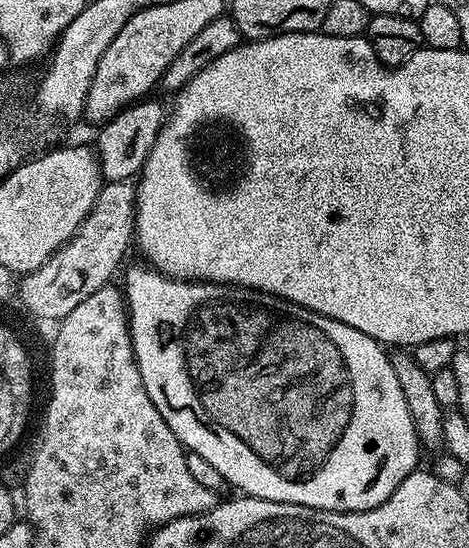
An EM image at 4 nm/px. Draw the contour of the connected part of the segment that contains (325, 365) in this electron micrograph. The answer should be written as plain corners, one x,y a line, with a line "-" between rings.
133,265
129,270
127,270
128,268
124,270
124,273
126,273
123,292
129,315
129,334
133,340
133,350
135,351
135,359
139,367
139,375
143,379
143,387
147,387
147,395
151,395
151,403
155,403
159,415
163,415
163,419
167,419
167,427
171,427
171,431
175,431
175,435
182,445
185,446
186,450
203,455
203,459
207,459
207,462
211,463
211,467
215,467
219,471
219,475
222,476
225,483
233,484
237,491
240,491
246,497
258,497
259,499
274,501
275,503
295,503
296,505
311,507
312,509
322,509
323,511
350,513
351,511
371,511
375,507
379,507
379,503
383,503
388,499
395,491
395,487
399,487
399,483
403,483
403,479
407,479
407,475
411,475
414,469
418,468
420,461
417,460
420,459
421,453
423,454
423,446
417,440
415,423
411,423
411,411
407,411
407,399
403,399
403,387
399,387
399,379
395,379
395,367
390,361
390,354
386,352
378,338
367,336
363,329
351,327
347,321
327,319
323,313
316,313
304,305
297,305
291,299
278,297
276,292
273,291
247,289
237,283
190,281
182,279
177,275
158,273
156,268
142,265

